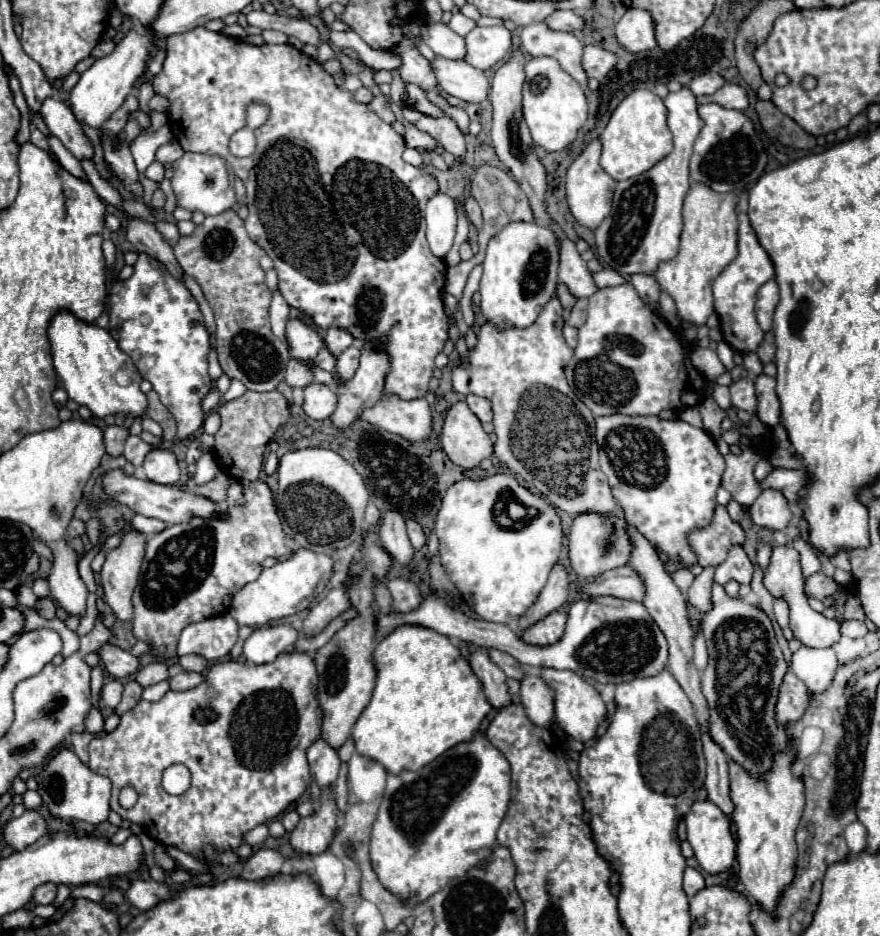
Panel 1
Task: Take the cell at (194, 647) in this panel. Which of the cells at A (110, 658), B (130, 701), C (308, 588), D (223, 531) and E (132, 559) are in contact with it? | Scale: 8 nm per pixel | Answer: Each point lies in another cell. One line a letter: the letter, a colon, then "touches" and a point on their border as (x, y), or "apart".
A: apart
B: apart
C: touches (233, 619)
D: touches (192, 623)
E: apart

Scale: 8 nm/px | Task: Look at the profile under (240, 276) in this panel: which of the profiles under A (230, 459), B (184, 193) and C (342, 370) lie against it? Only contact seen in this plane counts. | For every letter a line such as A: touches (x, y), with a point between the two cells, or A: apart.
A: touches (261, 391)
B: touches (222, 213)
C: apart

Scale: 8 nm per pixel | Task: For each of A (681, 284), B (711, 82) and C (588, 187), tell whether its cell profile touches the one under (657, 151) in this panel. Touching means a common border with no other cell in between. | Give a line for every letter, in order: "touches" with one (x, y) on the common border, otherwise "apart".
A: apart
B: apart
C: touches (601, 164)

